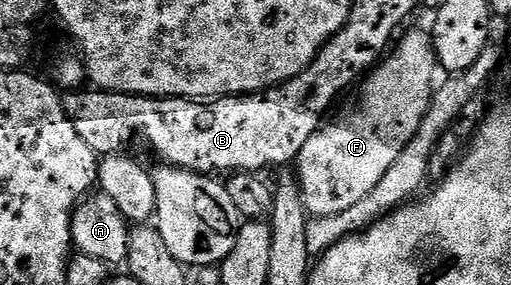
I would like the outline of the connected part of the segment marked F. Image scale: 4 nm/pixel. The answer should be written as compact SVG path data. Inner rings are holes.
M427 30L407 31L399 36L387 58L377 63L359 84L360 100L357 101L356 108L345 119L321 126L320 130L314 133L314 137L310 137L306 145L302 145L299 157L294 160L294 174L300 182L302 205L309 216L324 218L340 214L370 193L385 176L390 165L397 160L402 149L413 140L426 111L430 109L434 88L438 83L438 64L432 36Z

